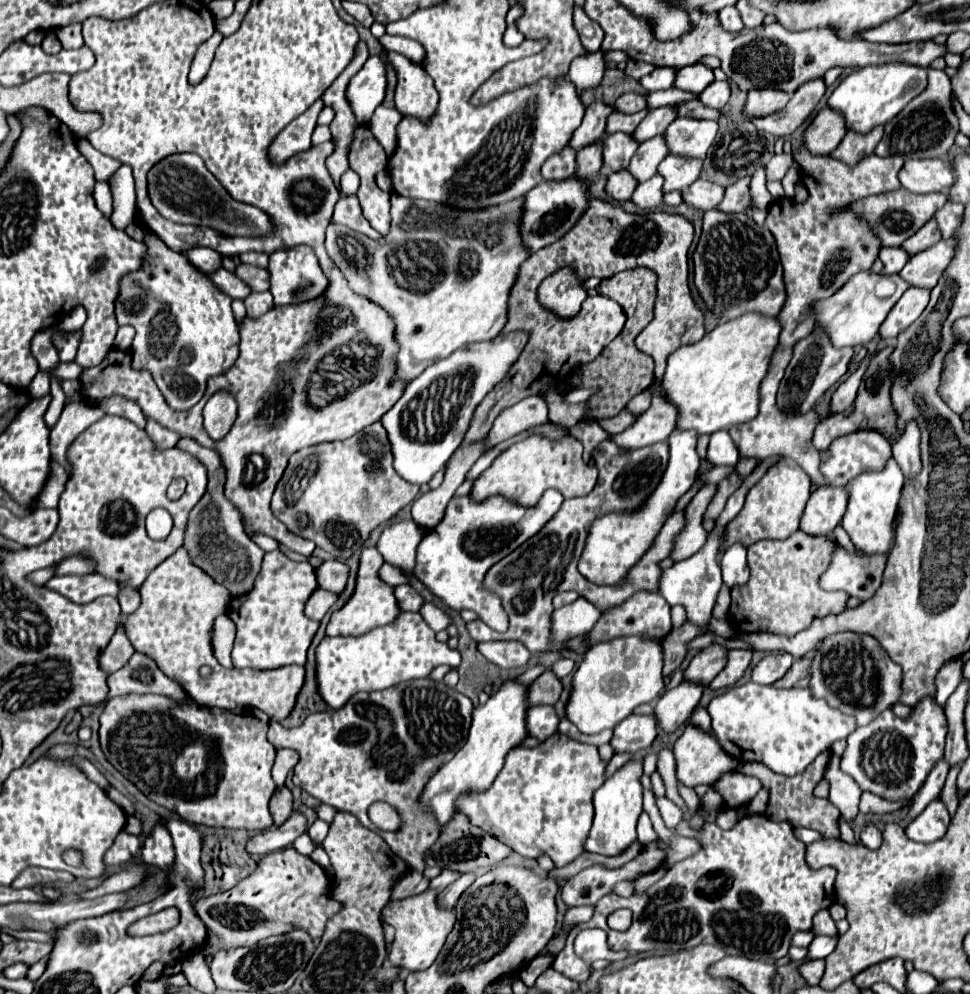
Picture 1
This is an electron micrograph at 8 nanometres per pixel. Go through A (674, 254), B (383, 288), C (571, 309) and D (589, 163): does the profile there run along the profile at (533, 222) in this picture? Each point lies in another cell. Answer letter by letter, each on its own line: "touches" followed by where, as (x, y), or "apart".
A: touches (566, 233)
B: touches (526, 247)
C: apart
D: touches (582, 178)

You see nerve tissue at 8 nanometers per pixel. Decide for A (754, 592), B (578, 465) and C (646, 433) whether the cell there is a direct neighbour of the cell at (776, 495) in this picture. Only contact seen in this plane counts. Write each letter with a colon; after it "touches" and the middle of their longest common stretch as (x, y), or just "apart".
A: touches (773, 539)
B: apart
C: apart

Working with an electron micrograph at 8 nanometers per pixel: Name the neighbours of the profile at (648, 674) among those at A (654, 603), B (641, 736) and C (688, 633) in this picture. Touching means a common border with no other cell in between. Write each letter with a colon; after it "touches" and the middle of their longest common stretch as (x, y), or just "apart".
A: touches (627, 636)
B: touches (622, 719)
C: touches (663, 658)

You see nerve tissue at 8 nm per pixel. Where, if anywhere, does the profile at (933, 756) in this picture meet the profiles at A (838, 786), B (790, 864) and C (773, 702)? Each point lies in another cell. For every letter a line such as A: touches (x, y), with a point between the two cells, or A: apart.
A: touches (849, 776)
B: apart
C: touches (852, 733)

